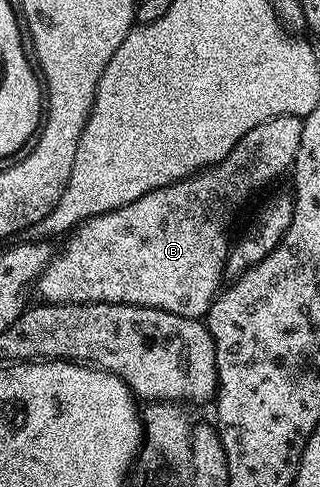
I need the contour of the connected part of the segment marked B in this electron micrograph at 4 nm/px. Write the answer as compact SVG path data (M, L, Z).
M302 117L269 119L240 139L224 161L177 183L157 187L157 191L149 191L149 195L141 195L141 199L125 207L80 222L66 234L63 254L52 256L37 278L37 293L39 289L43 296L40 298L49 305L140 305L182 317L206 318L225 281L231 212L245 204L254 189L265 188L294 166L297 147L301 147L302 126Z

